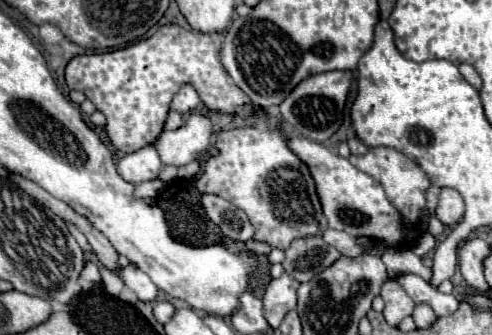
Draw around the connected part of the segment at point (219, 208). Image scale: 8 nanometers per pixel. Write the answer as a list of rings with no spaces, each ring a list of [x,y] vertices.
[[[203,195],[201,199],[207,217],[219,225],[223,235],[235,241],[251,241],[255,235],[255,229],[251,221],[247,219],[245,211],[235,207],[233,203],[225,201],[219,195]]]

